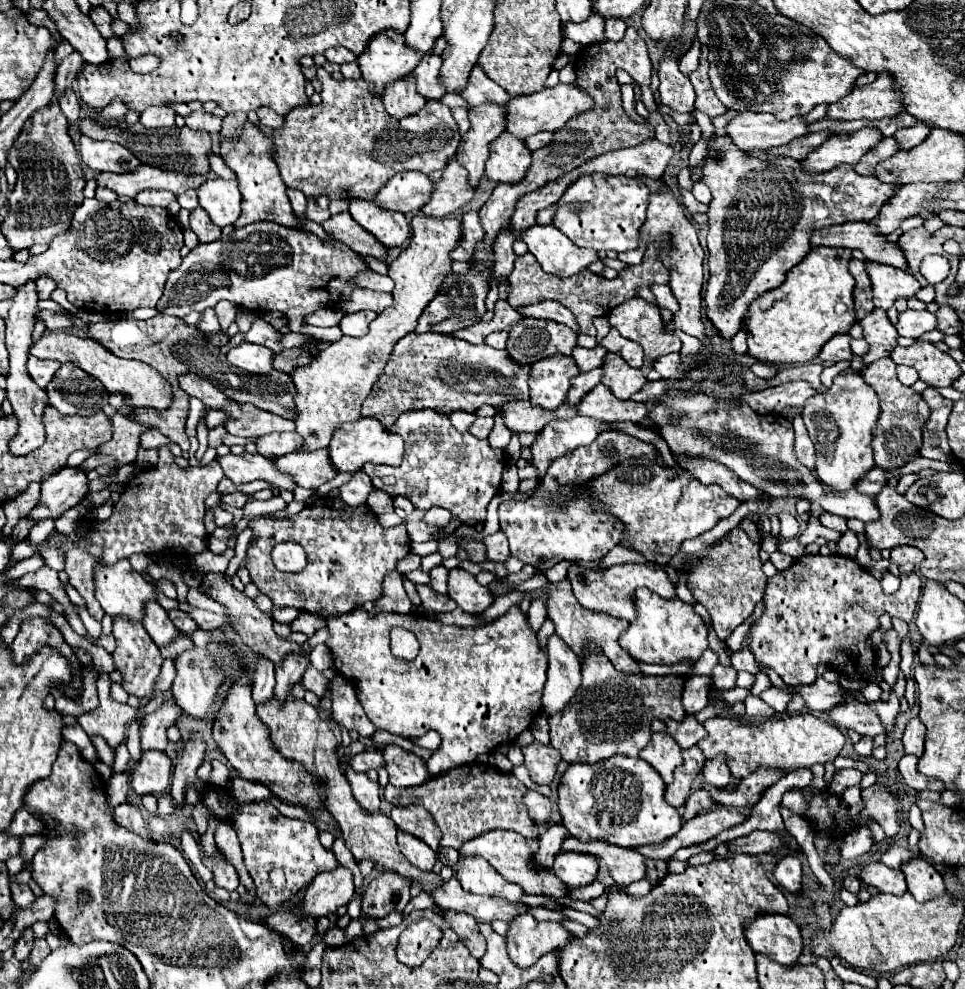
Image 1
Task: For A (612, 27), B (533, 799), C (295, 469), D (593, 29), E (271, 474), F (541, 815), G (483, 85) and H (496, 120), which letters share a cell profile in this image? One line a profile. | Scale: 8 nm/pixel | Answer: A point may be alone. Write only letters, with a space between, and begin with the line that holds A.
A
B F
C
D
E
G
H

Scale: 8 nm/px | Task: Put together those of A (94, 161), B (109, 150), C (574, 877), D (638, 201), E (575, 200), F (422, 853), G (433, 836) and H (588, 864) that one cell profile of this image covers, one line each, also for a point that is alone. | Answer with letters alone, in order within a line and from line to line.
A B
C H
D E
F
G

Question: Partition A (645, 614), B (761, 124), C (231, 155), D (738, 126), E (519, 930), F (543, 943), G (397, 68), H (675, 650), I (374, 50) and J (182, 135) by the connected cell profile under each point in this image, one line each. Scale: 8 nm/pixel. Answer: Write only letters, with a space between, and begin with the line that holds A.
A H
B D
C
E F
G I
J

